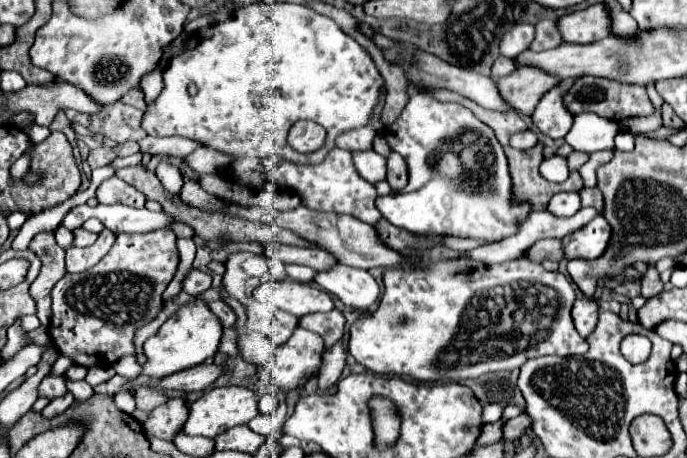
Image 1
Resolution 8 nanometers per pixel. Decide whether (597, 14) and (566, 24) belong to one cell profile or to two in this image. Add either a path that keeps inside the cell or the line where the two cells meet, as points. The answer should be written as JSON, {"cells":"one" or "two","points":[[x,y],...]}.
{"cells":"one","points":[[581,14]]}

